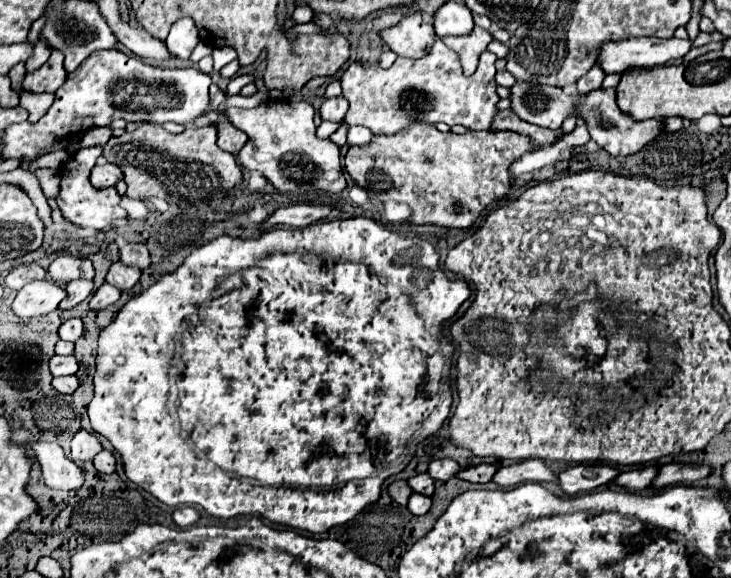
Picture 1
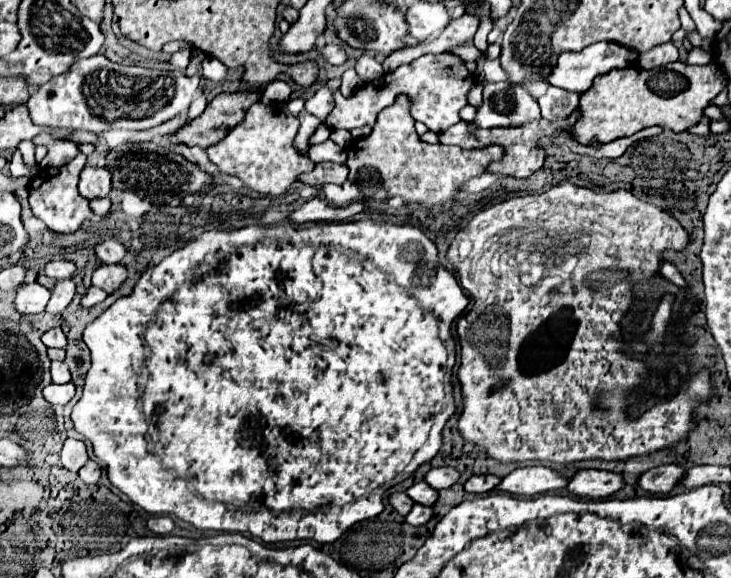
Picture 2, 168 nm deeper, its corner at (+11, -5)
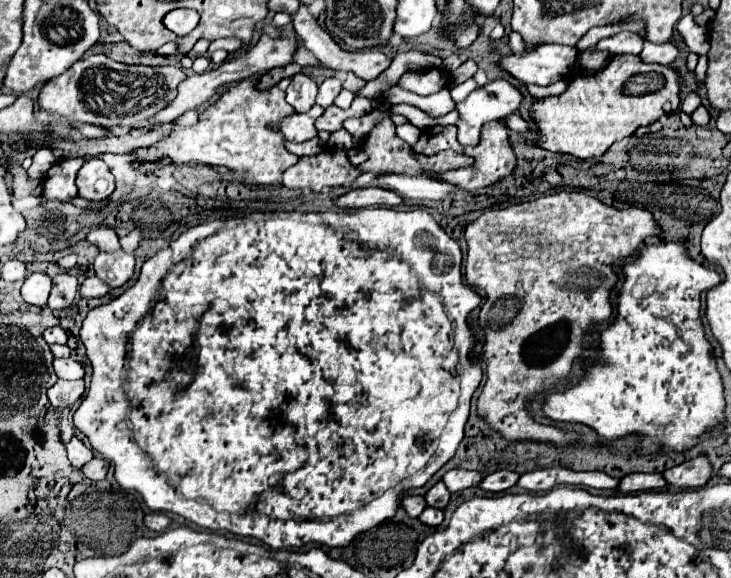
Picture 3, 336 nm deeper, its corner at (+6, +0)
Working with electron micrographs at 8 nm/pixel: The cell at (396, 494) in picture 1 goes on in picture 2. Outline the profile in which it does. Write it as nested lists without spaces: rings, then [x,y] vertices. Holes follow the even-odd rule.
[[[394,492],[394,494],[390,496],[390,504],[394,506],[394,510],[396,510],[400,516],[406,516],[406,514],[412,510],[412,506],[414,506],[414,502],[408,498],[406,492]]]

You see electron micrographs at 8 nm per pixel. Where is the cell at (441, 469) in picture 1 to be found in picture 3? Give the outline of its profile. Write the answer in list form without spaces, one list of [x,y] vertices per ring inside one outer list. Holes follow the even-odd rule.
[[[451,469],[443,475],[443,483],[447,485],[447,489],[451,493],[459,493],[467,487],[473,487],[473,485],[479,485],[481,477],[477,471],[467,471],[467,469]]]

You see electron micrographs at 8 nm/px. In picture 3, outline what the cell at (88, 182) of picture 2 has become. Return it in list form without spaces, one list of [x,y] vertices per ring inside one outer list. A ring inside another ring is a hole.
[[[91,157],[77,173],[77,189],[83,199],[101,201],[113,193],[115,177],[99,157]]]

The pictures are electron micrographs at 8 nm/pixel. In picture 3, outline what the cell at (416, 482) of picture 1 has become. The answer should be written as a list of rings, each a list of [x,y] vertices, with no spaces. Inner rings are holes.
[[[437,481],[437,483],[425,493],[425,501],[427,501],[429,507],[445,509],[445,505],[449,503],[449,491],[447,491],[447,487],[445,487],[441,481]]]

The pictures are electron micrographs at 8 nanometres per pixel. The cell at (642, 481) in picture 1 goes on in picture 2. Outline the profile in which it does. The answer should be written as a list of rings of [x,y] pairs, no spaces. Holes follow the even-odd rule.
[[[666,464],[666,466],[658,466],[658,468],[644,472],[638,480],[638,486],[652,494],[668,494],[680,484],[684,476],[686,476],[684,468],[676,464]]]

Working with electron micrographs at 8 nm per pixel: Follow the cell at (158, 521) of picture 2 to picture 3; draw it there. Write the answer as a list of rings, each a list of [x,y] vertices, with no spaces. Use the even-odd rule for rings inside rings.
[[[149,513],[149,515],[145,515],[145,525],[147,525],[149,529],[157,531],[157,533],[167,531],[169,523],[171,523],[171,519],[169,519],[167,515],[163,515],[163,513]]]

